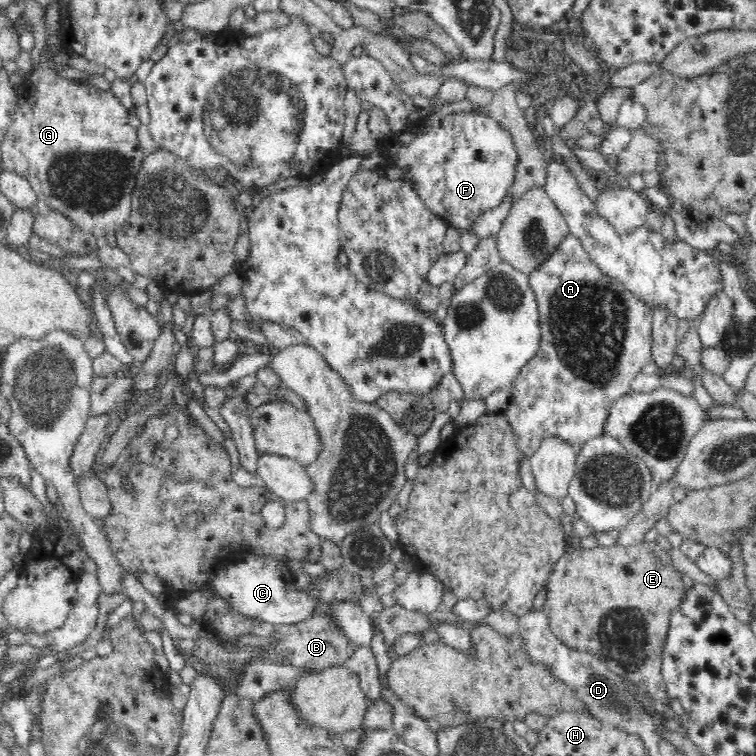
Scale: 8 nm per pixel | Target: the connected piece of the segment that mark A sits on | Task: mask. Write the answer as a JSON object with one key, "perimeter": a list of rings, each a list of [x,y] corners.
{"perimeter":[[[569,233],[566,235],[556,247],[552,249],[552,252],[548,253],[544,260],[540,261],[529,273],[529,284],[533,289],[538,303],[540,328],[542,331],[542,340],[540,340],[540,352],[523,366],[523,369],[518,373],[516,380],[510,388],[511,398],[509,405],[504,411],[508,423],[515,428],[515,432],[518,434],[520,440],[520,451],[522,451],[526,457],[529,457],[542,443],[545,437],[548,436],[560,436],[561,440],[568,440],[568,443],[578,448],[582,443],[588,442],[596,436],[601,436],[604,433],[604,421],[606,420],[608,409],[610,405],[624,393],[630,392],[631,382],[633,378],[641,372],[641,369],[651,362],[650,347],[652,340],[652,323],[653,313],[642,302],[630,295],[630,292],[626,291],[617,280],[610,279],[609,276],[604,276],[597,268],[596,265],[590,260],[588,253],[584,250],[580,240],[576,236]]]}

